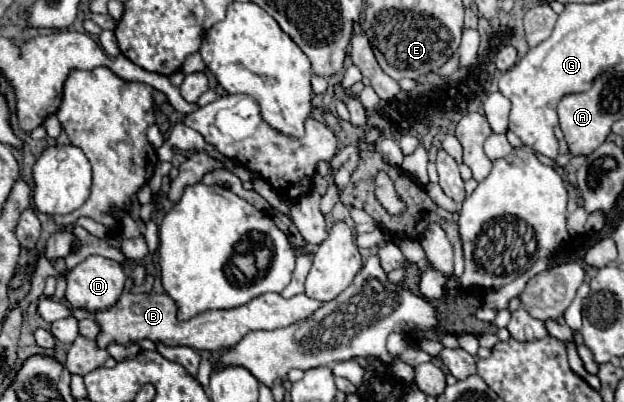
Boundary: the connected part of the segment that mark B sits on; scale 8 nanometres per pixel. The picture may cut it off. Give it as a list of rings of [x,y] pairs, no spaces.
[[[127,277],[123,295],[115,303],[115,307],[99,313],[87,313],[79,309],[71,309],[71,315],[77,320],[92,318],[101,325],[101,333],[97,337],[99,347],[107,347],[109,343],[121,343],[127,341],[139,341],[139,339],[151,339],[161,341],[163,345],[187,345],[197,351],[219,351],[235,347],[249,331],[257,329],[279,329],[287,327],[291,323],[297,323],[301,319],[311,317],[321,303],[317,299],[307,297],[305,293],[295,295],[291,299],[283,299],[279,293],[265,293],[241,307],[233,309],[213,309],[199,313],[187,321],[177,319],[177,303],[169,295],[157,295],[157,293],[131,293],[132,279]]]

